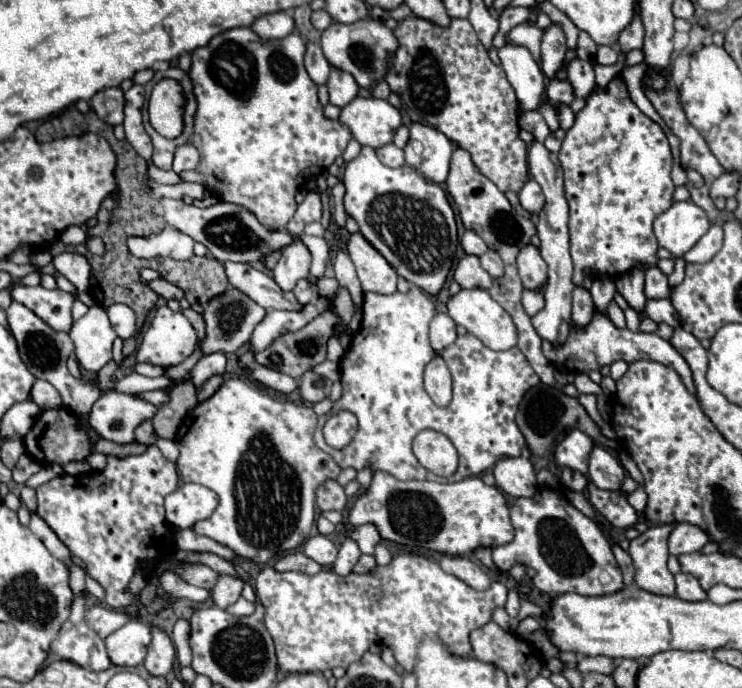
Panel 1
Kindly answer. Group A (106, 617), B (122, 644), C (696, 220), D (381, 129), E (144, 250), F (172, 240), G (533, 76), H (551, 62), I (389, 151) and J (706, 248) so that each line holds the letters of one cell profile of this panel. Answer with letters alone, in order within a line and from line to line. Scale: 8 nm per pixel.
A
B
C
D
E F
G
H
I
J

